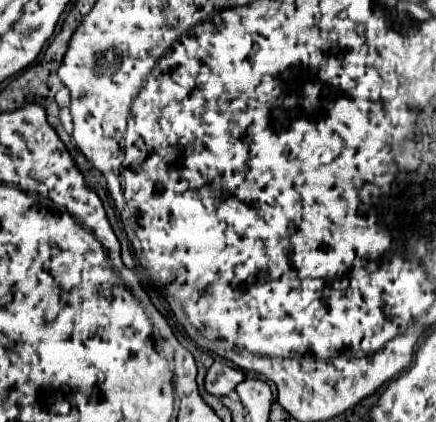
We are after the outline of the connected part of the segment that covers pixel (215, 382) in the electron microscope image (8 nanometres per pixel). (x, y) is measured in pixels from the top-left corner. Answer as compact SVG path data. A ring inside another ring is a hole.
M214 362L206 374L206 390L214 396L228 396L242 380L246 372L228 364L228 362Z

